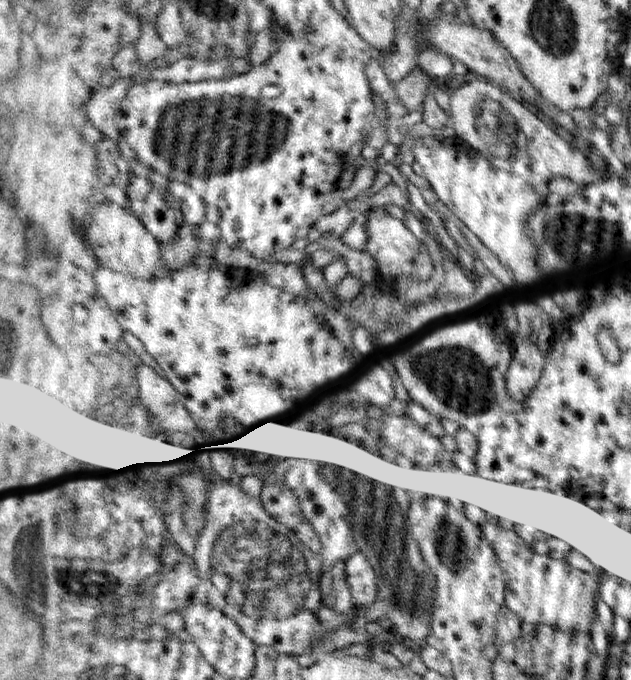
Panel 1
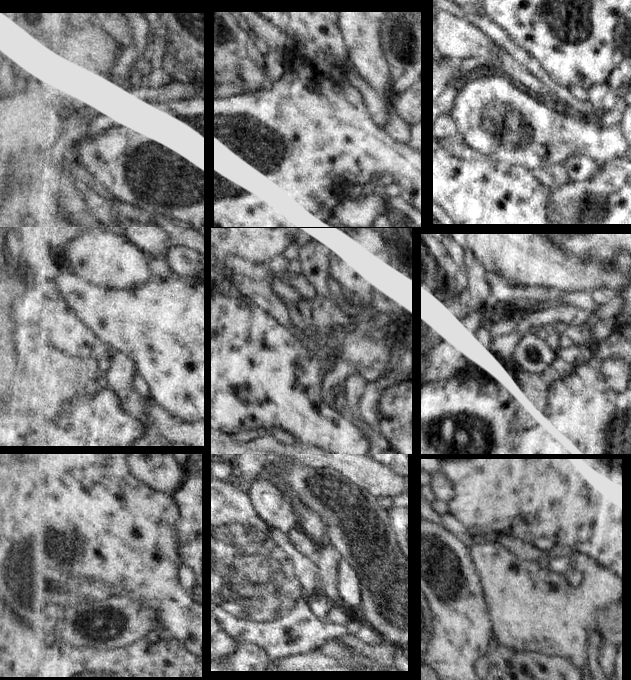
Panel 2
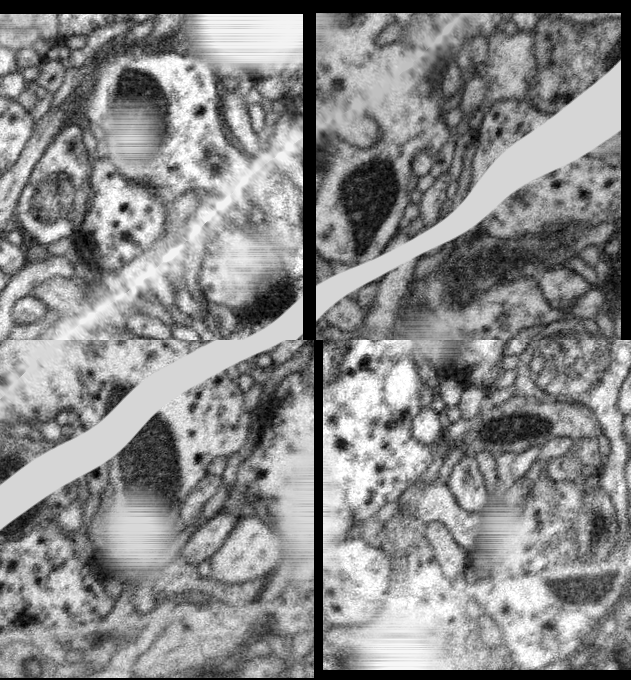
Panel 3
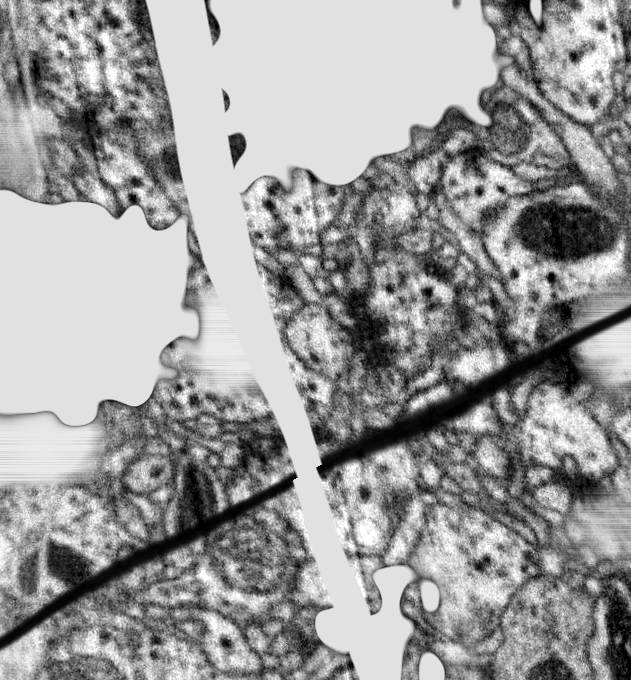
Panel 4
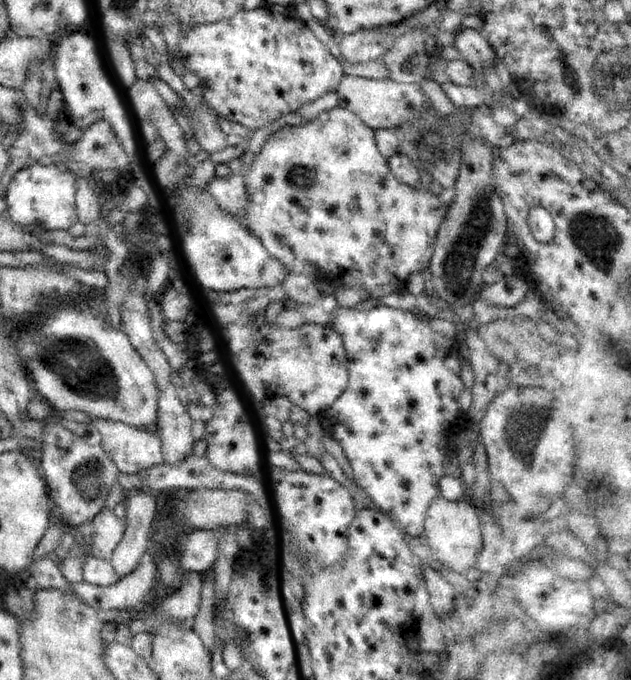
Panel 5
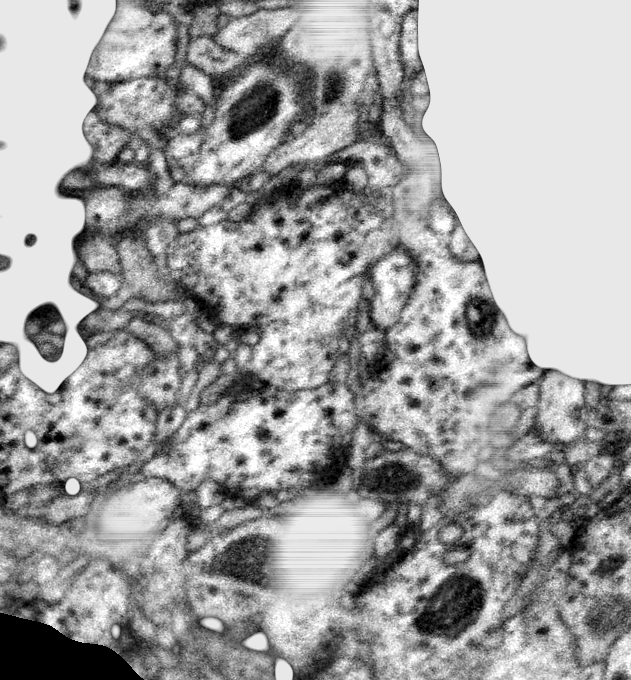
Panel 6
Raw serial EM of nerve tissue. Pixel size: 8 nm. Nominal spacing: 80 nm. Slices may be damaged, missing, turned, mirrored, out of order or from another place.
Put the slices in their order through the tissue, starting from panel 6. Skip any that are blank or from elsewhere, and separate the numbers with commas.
6, 5, 4, 3, 1, 2

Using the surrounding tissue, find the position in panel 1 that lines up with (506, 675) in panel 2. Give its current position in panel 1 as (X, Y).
(520, 661)

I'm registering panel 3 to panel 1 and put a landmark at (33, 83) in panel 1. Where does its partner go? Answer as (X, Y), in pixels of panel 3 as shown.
(121, 657)

